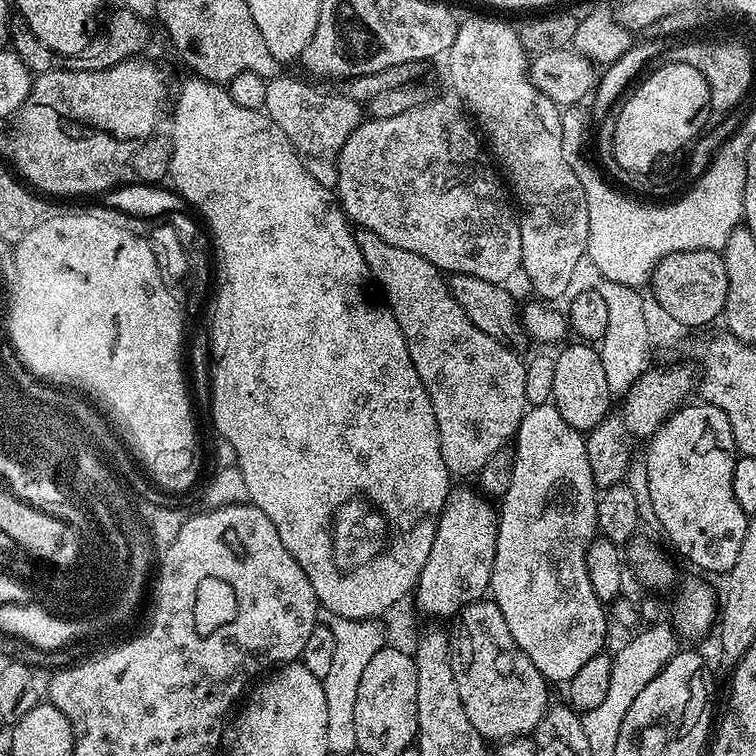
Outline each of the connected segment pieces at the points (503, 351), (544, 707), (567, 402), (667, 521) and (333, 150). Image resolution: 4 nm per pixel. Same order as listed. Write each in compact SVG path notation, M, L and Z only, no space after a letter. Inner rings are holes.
M365 228L356 232L356 241L358 250L362 250L369 277L375 283L377 280L384 291L386 306L394 314L406 338L414 370L418 370L418 378L422 378L422 386L434 406L442 462L446 462L453 477L475 477L482 466L490 462L491 456L509 447L530 407L527 366L516 357L519 355L513 349L490 338L490 334L482 334L482 330L478 330L478 326L466 318L466 310L458 306L454 294L448 288L445 273L422 258L422 254L410 254L410 250L402 250L402 246L390 246L390 242L378 238L378 234Z
M485 598L466 605L460 611L458 623L460 625L456 628L456 636L454 634L451 641L454 681L458 684L459 697L471 725L488 742L531 737L531 732L545 723L545 713L550 707L549 681L536 669L534 662L526 658L518 642L514 642L514 634L510 634L510 626L506 626L506 618L502 618L502 610L498 610L495 600Z
M575 342L569 348L561 347L556 356L556 365L552 368L551 403L555 404L558 414L585 434L597 428L610 415L608 408L614 403L609 387L606 384L605 371L602 370L602 358L591 343Z
M703 402L685 403L651 433L648 454L643 457L649 479L650 497L654 512L661 523L661 530L680 556L685 556L696 568L704 572L726 574L738 562L738 550L742 550L742 538L746 538L749 513L738 506L734 498L734 466L738 459L734 434L730 430L730 418L718 410L718 406Z
M304 80L280 83L273 83L266 94L268 117L282 126L282 134L290 138L306 171L315 180L327 181L330 174L335 173L336 159L340 157L342 146L346 146L346 138L350 138L350 134L362 122L362 104L343 94L331 96L328 92L320 93L314 85Z

